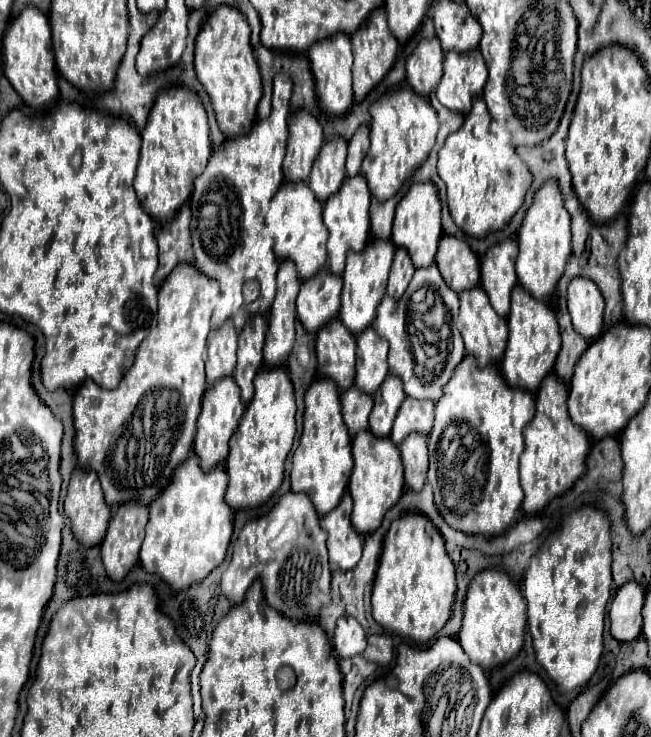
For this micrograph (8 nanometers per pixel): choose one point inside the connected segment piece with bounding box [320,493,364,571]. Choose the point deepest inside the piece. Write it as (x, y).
(344, 545)

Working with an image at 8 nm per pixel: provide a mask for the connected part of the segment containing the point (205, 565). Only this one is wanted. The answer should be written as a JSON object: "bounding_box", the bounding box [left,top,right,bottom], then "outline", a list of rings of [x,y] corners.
{"bounding_box":[140,455,234,593],"outline":[[[192,455],[184,465],[180,465],[180,469],[176,469],[172,485],[168,485],[168,489],[164,489],[164,493],[150,505],[140,563],[148,573],[156,573],[166,581],[174,593],[200,583],[226,557],[234,515],[234,511],[224,503],[226,485],[228,475],[224,465],[218,465],[212,473],[204,473],[196,455]]]}

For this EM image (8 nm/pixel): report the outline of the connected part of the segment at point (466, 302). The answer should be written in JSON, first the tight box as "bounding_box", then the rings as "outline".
{"bounding_box":[456,285,508,367],"outline":[[[480,285],[476,289],[468,289],[468,291],[460,293],[460,313],[458,313],[456,329],[462,335],[466,353],[472,355],[480,367],[498,363],[504,357],[506,341],[508,341],[508,325],[506,325],[504,317],[496,315],[496,311],[490,305],[488,295],[484,293],[484,289]]]}

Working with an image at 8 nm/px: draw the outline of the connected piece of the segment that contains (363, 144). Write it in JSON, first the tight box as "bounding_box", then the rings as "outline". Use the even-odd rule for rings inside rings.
{"bounding_box":[346,125,370,177],"outline":[[[362,125],[356,135],[348,141],[348,161],[346,161],[346,171],[348,171],[348,177],[356,177],[360,173],[360,165],[362,165],[362,159],[370,147],[370,129],[366,125]]]}

